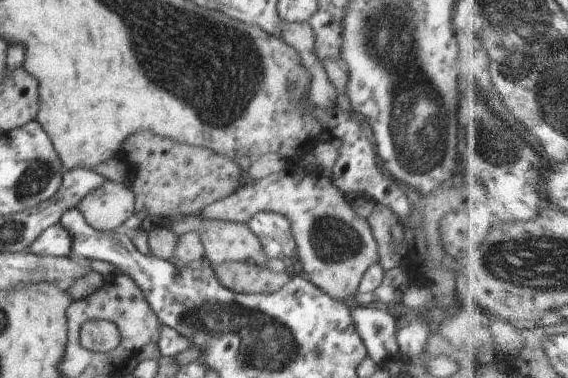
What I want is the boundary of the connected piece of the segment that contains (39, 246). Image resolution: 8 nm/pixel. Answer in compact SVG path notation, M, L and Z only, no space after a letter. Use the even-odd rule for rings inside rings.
M53 224L40 233L27 250L31 250L38 256L65 256L67 258L72 251L72 239L61 224Z

